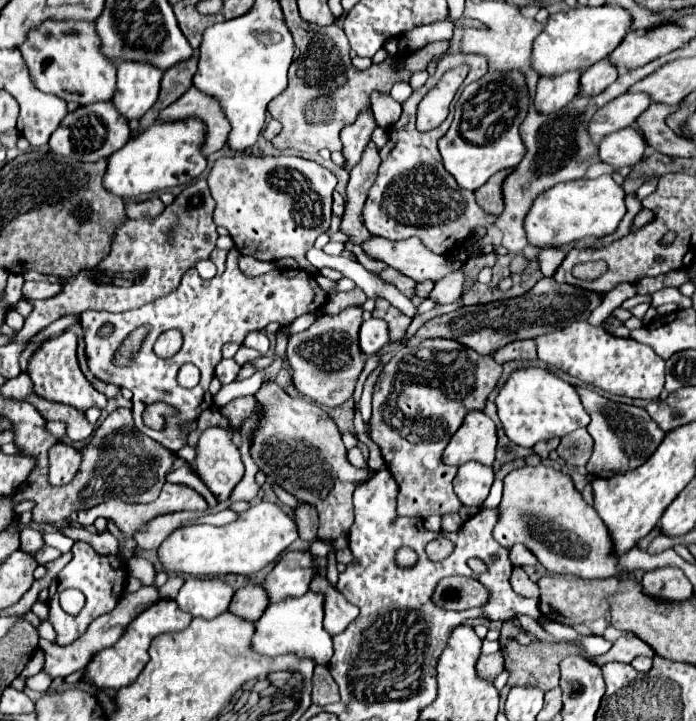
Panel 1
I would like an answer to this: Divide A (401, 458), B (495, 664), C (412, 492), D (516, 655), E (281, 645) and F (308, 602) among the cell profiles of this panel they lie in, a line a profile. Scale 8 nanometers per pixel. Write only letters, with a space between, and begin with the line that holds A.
A C
B
D
E F

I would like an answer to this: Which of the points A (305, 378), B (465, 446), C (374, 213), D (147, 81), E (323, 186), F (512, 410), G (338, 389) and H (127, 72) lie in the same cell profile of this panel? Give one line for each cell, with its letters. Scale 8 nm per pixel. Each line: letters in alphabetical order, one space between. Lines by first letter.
A G
B
C
D H
E
F

